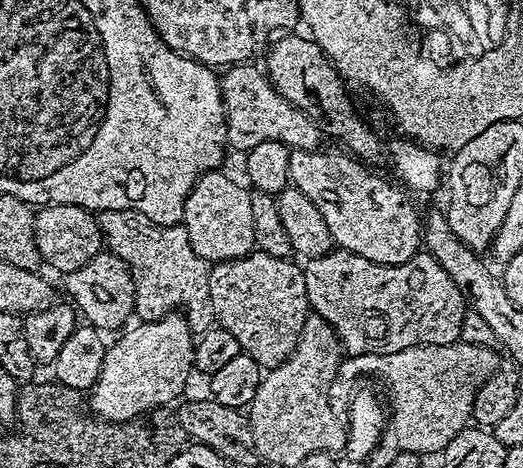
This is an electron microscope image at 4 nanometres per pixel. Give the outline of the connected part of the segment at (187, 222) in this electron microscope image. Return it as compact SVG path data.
M222 172L203 173L192 187L182 212L181 224L188 231L188 243L192 243L192 251L196 251L196 255L208 263L246 257L255 248L251 190L241 180L233 181L228 174Z

